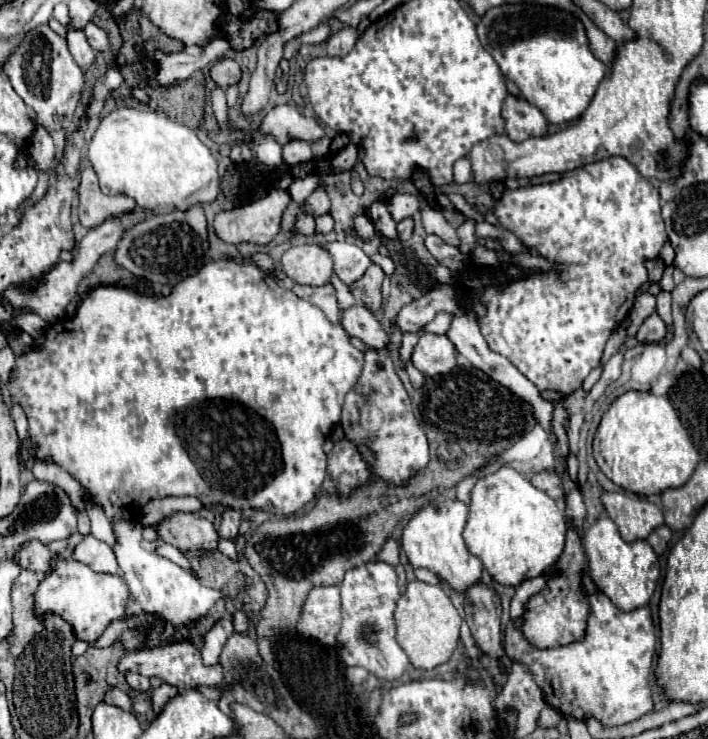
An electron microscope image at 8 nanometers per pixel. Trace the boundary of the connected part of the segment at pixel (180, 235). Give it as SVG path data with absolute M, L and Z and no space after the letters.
M199 205L189 211L171 211L165 215L153 215L151 219L139 221L123 233L115 249L115 263L135 277L143 277L153 285L177 285L183 277L195 275L207 257L209 239L207 239L207 219Z

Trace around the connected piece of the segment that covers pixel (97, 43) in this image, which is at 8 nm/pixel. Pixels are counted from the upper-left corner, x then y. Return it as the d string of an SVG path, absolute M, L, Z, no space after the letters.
M87 23L87 25L83 27L83 33L85 33L89 45L91 45L95 51L105 51L105 49L109 47L109 39L107 39L105 31L99 29L95 23Z

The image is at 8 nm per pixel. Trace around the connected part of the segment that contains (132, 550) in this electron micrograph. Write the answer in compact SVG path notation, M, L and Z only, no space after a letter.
M127 521L115 523L115 537L117 537L115 557L117 557L119 569L123 571L121 575L127 583L129 593L139 601L139 605L145 613L157 615L165 623L171 623L175 627L189 625L189 623L203 619L209 613L209 609L215 605L215 601L221 597L221 593L201 585L193 575L183 571L173 561L169 561L157 553L145 551L139 545L141 543L141 529L143 527L137 523L127 523Z

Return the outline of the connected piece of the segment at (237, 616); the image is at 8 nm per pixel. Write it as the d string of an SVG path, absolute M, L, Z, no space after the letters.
M239 609L233 613L233 627L237 633L249 633L251 631L251 619L249 619L249 613Z

